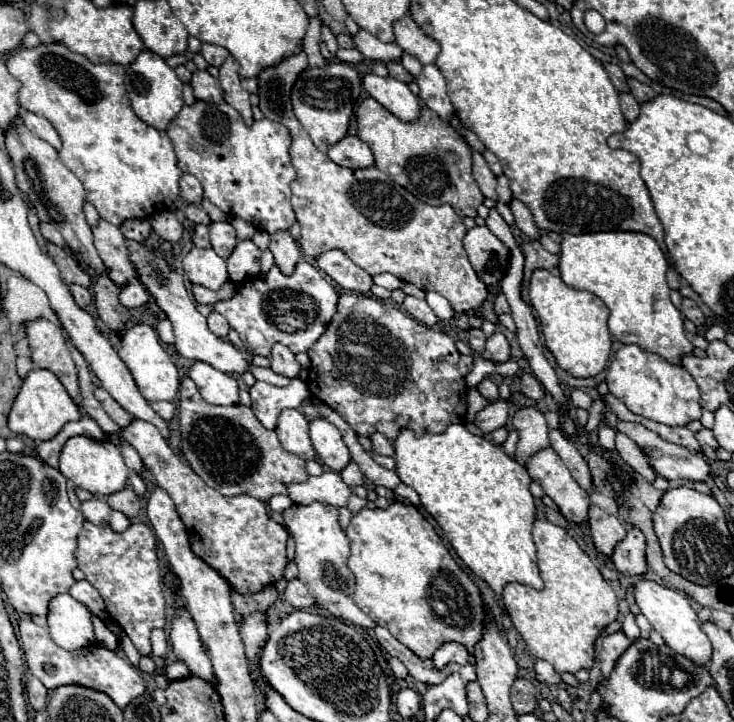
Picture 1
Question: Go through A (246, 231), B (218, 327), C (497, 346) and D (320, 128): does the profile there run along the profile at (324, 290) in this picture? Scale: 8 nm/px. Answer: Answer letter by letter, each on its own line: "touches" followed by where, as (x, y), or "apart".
A: apart
B: touches (222, 315)
C: apart
D: apart

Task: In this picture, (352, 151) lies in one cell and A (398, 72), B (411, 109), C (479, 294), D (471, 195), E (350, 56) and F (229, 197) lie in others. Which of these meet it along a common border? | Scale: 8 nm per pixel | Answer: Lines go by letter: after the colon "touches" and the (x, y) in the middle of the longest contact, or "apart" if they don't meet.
A: apart
B: apart
C: touches (344, 166)
D: touches (367, 144)
E: apart
F: apart

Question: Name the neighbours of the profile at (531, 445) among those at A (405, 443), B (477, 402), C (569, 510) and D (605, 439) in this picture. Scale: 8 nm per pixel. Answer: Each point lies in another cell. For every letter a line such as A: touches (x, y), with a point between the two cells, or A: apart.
A: touches (518, 462)
B: apart
C: touches (535, 453)
D: apart

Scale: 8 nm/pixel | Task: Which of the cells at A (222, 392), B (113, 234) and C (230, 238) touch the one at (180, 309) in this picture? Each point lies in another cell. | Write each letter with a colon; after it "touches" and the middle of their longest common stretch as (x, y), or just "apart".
A: touches (215, 367)
B: touches (131, 261)
C: apart

